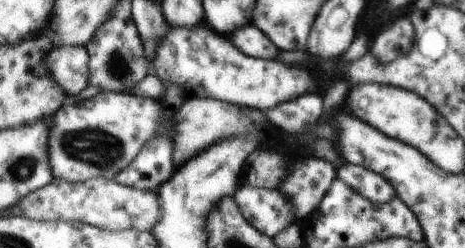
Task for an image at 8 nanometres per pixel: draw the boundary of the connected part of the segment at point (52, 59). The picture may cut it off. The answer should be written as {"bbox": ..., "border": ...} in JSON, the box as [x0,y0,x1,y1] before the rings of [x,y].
{"bbox":[47,46,89,96],"border":[[[85,46],[59,47],[47,55],[47,67],[53,73],[53,81],[66,96],[77,95],[87,88],[89,77],[89,53]]]}

